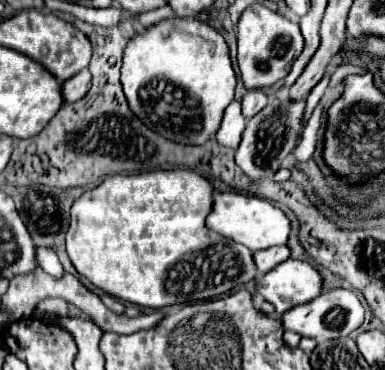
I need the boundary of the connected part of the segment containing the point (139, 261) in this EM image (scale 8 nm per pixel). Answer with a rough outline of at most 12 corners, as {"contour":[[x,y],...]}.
{"contour":[[192,169],[110,175],[66,251],[102,291],[166,307],[258,277],[206,227]]}

